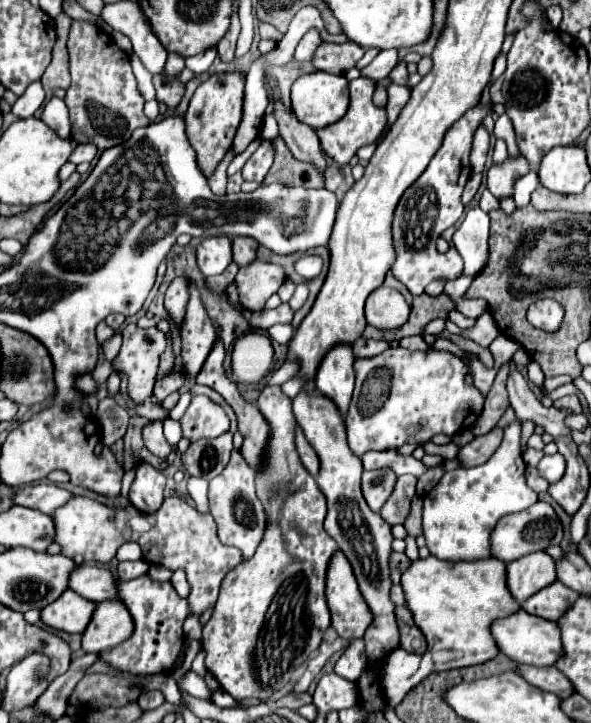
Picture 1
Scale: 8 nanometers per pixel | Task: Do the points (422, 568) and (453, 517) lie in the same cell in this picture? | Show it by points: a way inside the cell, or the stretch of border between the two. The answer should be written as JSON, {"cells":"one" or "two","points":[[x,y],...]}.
{"cells":"two","points":[[430,554],[437,556],[438,558],[440,558],[440,560],[447,560],[452,562],[472,561],[490,557]]}

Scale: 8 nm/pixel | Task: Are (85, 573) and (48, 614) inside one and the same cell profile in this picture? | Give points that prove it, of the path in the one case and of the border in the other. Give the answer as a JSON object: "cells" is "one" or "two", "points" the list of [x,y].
{"cells":"two","points":[[68,589],[83,596],[86,600],[96,603]]}

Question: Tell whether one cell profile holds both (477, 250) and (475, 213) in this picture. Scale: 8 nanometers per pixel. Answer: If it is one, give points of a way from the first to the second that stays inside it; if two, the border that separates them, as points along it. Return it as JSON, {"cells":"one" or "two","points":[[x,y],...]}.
{"cells":"one","points":[[472,233]]}

